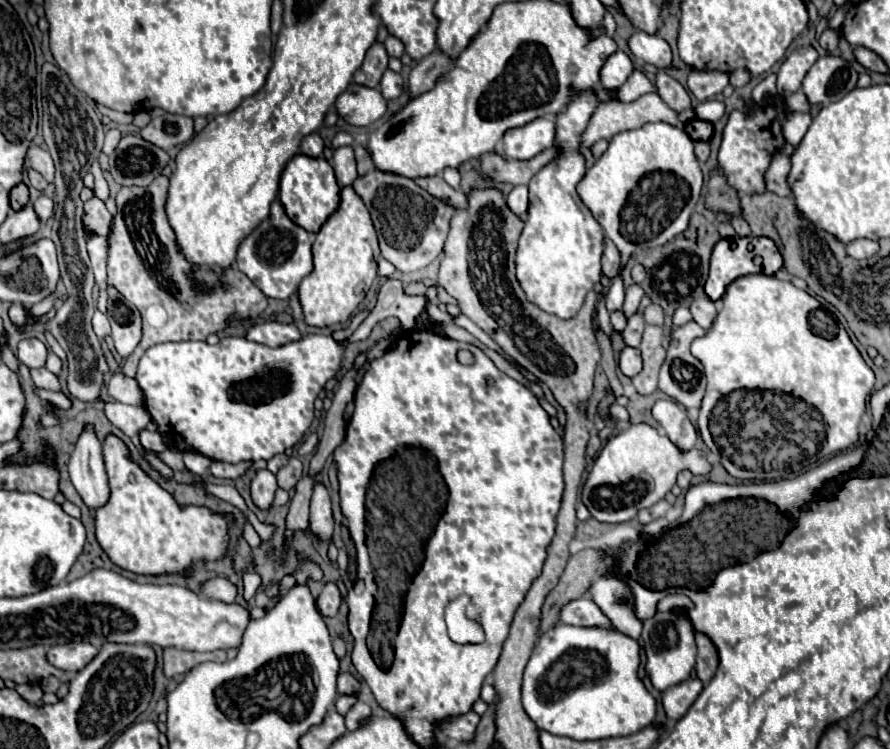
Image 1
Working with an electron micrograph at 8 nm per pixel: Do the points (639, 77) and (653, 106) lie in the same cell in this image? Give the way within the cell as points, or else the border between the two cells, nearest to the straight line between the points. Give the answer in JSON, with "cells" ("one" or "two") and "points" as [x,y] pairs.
{"cells":"two","points":[[617,97],[621,102],[633,103],[641,96],[658,93]]}

